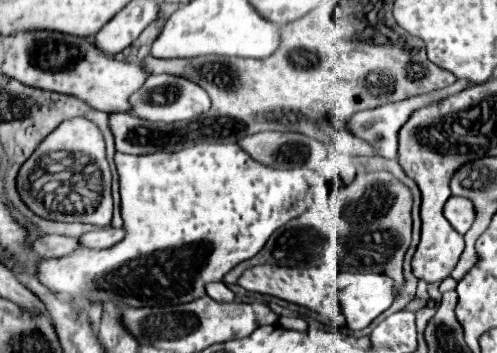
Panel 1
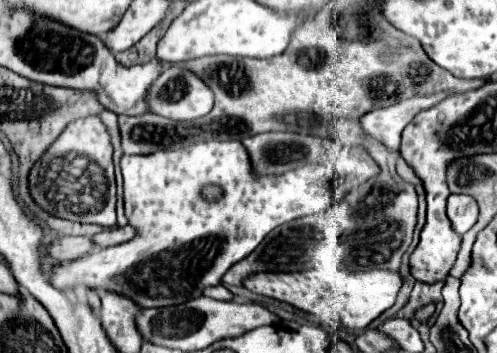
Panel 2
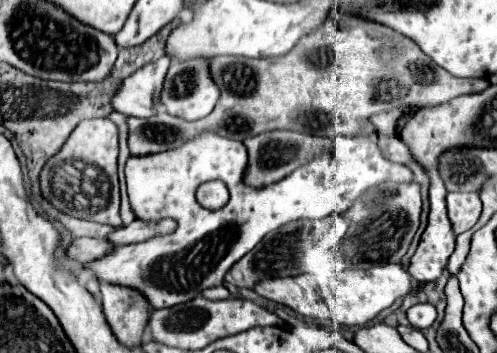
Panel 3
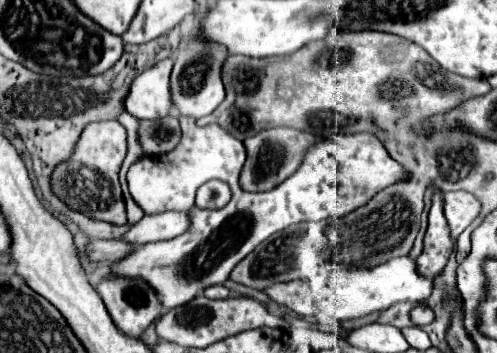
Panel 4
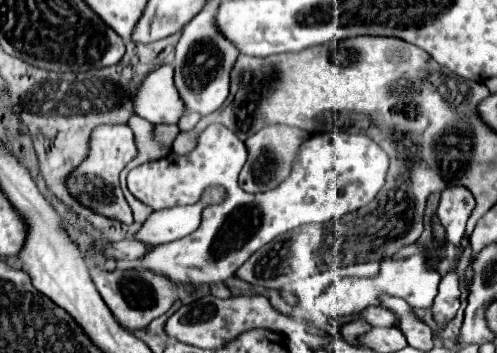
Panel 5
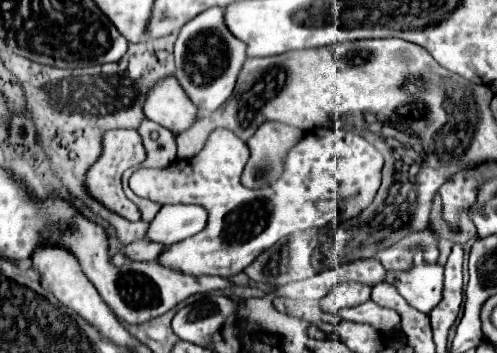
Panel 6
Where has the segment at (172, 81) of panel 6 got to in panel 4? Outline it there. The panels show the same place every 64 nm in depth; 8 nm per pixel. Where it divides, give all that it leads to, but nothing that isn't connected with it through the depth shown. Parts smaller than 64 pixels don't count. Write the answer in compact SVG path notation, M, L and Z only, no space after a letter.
M162 60L152 68L139 73L130 86L130 94L124 102L126 112L140 120L160 120L174 116L170 94L172 60Z

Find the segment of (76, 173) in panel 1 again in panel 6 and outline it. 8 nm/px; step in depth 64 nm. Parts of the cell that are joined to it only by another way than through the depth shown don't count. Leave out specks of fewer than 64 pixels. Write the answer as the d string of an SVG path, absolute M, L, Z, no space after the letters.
M110 130L104 134L104 152L100 156L100 160L90 168L88 172L88 190L92 196L96 196L106 208L118 212L120 216L136 222L140 220L140 210L136 208L136 204L124 194L122 188L122 174L124 170L128 170L130 166L138 166L142 164L142 158L146 158L144 154L144 144L140 144L140 134L136 130Z

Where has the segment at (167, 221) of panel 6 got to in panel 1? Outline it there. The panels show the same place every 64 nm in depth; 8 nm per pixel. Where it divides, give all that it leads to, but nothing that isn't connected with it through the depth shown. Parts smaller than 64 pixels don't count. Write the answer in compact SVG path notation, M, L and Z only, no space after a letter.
M108 226L108 228L98 228L94 232L88 232L88 234L80 236L80 242L86 248L110 248L116 242L120 242L124 236L126 236L124 228Z

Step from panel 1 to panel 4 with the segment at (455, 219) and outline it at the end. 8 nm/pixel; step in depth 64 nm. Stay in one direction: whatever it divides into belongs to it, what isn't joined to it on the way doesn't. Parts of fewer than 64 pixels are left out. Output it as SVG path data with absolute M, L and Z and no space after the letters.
M464 190L444 192L444 216L448 220L452 240L458 240L458 236L478 216L478 212L480 212L480 202L476 200L476 196Z

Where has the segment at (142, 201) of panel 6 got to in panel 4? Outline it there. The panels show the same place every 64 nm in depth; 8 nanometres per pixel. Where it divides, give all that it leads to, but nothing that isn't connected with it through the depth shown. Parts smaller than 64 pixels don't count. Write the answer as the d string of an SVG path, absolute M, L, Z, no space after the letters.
M128 190L124 192L124 200L126 200L126 210L128 210L128 220L130 220L130 224L140 222L142 216L144 216L144 210L142 210L134 200L132 200L132 196L130 196Z

